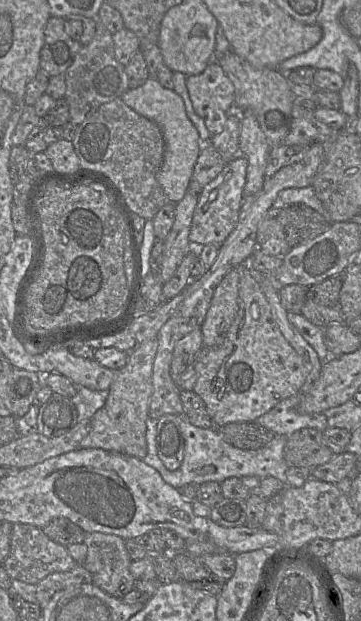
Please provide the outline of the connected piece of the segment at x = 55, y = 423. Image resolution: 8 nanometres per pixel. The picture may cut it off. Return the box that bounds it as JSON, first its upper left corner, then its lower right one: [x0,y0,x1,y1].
[37,393,78,437]

